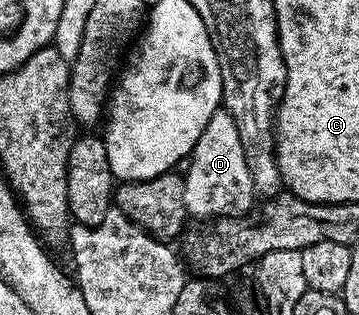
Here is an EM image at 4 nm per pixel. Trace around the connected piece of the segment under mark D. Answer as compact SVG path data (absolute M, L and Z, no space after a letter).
M219 110L212 114L189 157L191 166L184 175L184 206L193 219L194 216L198 219L195 221L241 216L255 207L256 193L244 154L244 142L240 142L240 130L230 112Z

